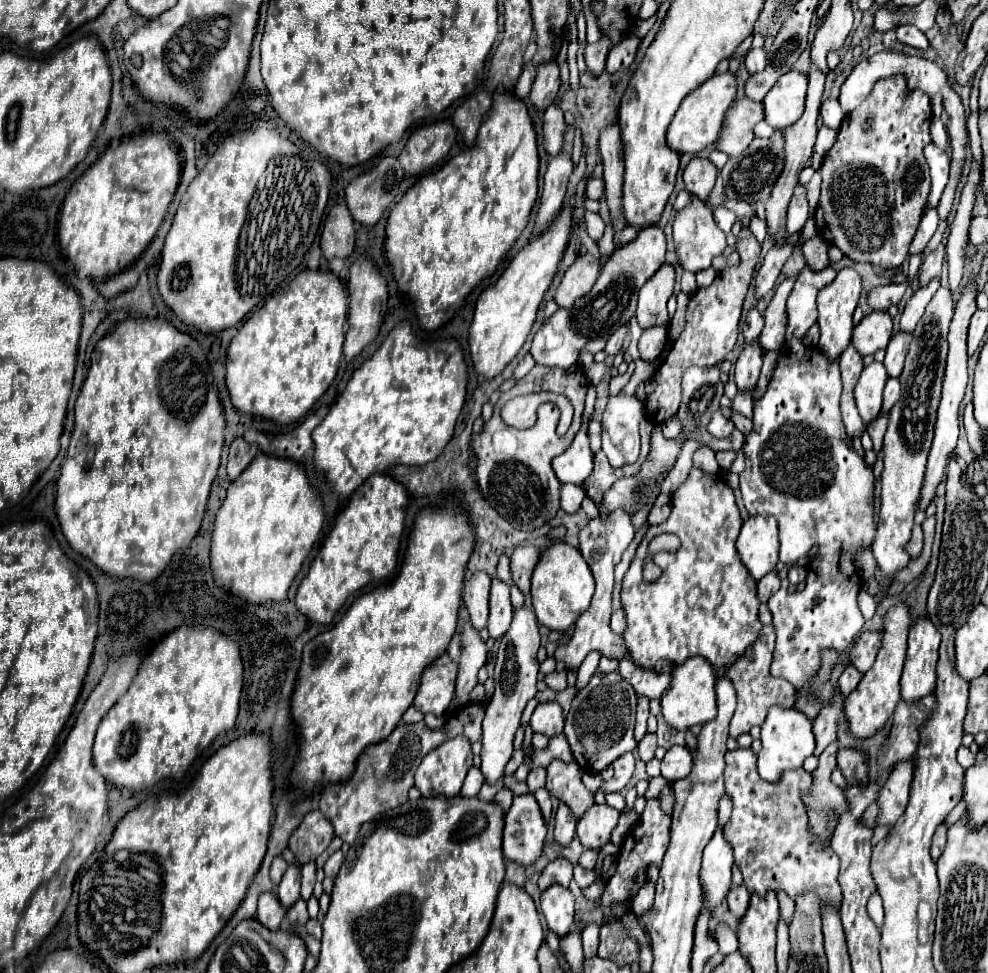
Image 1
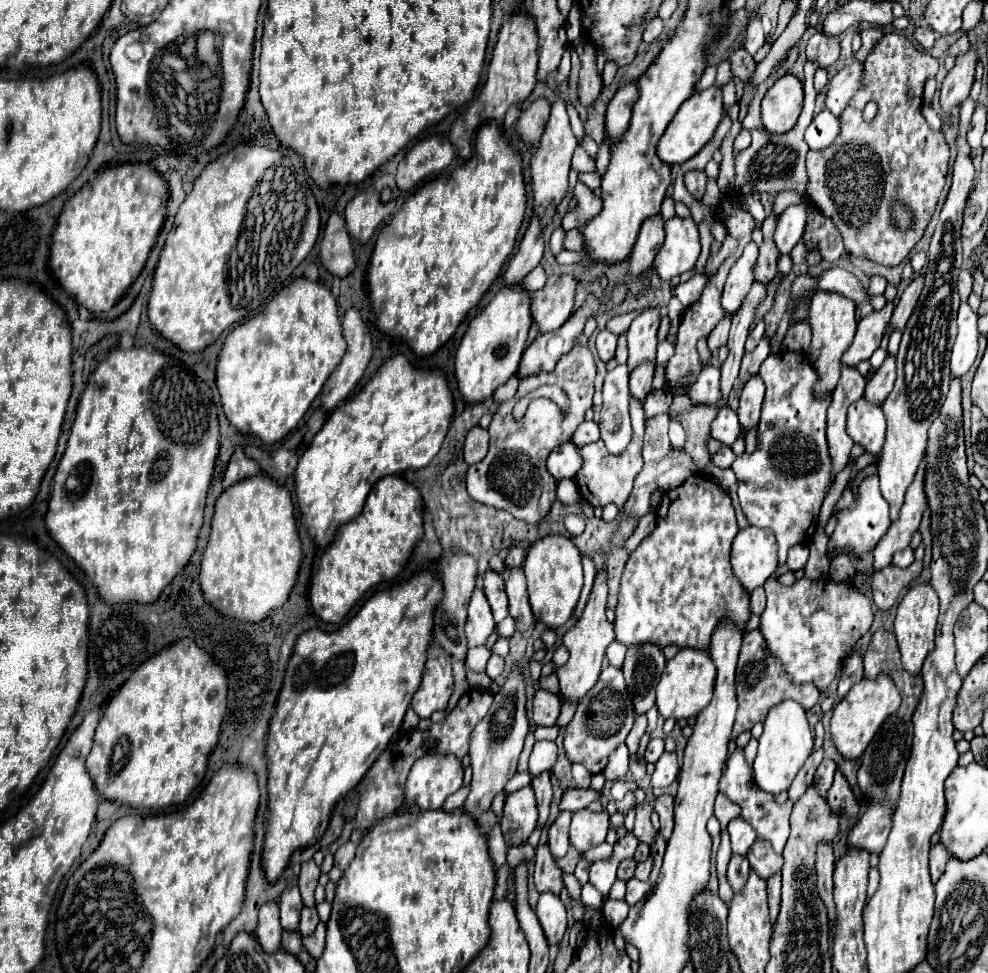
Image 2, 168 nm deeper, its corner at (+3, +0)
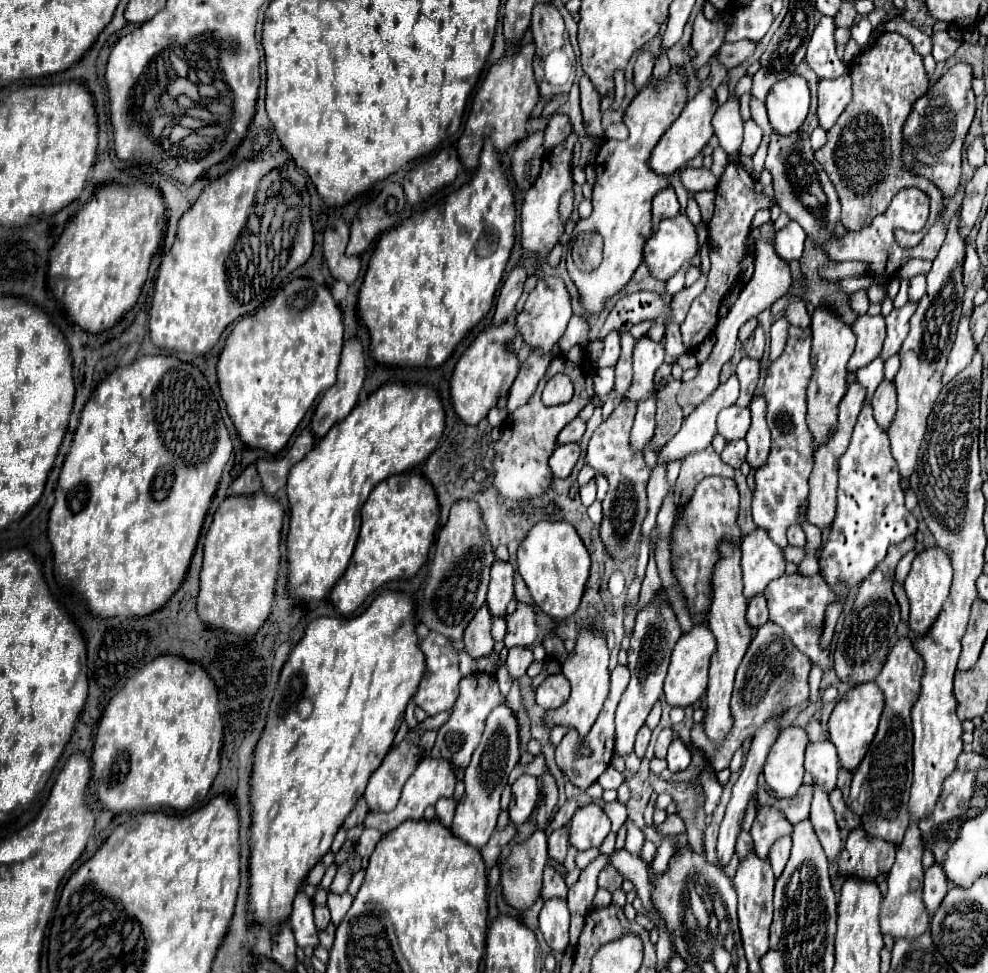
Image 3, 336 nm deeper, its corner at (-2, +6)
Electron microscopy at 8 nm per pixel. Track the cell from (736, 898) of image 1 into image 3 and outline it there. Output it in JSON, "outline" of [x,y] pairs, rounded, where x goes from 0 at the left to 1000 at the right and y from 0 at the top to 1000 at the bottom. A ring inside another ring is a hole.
{"outline":[[[750,854],[748,862],[746,862],[746,879],[748,879],[748,883],[756,881],[760,875],[762,875],[762,862],[760,862],[760,858],[756,854]]]}

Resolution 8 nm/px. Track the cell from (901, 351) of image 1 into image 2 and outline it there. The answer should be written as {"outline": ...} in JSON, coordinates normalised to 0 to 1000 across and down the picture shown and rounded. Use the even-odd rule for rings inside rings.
{"outline":[[[899,365],[895,369],[895,373],[891,375],[891,379],[887,381],[887,385],[883,387],[883,392],[877,396],[877,404],[874,408],[883,414],[893,414],[899,404],[903,402],[903,396],[905,396],[905,390],[907,390],[907,375],[905,375],[907,367],[905,365]]]}

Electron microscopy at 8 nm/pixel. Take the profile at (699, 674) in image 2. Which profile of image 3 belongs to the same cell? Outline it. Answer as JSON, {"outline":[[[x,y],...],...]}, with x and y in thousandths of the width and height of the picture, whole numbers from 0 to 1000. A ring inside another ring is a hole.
{"outline":[[[701,642],[699,649],[691,651],[689,657],[685,659],[681,673],[679,673],[679,683],[677,692],[673,698],[673,718],[679,727],[697,727],[703,725],[705,718],[714,714],[716,708],[716,692],[718,692],[718,677],[724,671],[724,655],[716,642]]]}

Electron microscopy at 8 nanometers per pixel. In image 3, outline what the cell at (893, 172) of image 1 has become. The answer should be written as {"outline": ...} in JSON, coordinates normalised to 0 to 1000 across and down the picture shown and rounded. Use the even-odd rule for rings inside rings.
{"outline":[[[892,34],[882,48],[871,52],[861,63],[859,77],[863,83],[861,106],[851,116],[849,124],[837,135],[837,147],[825,157],[825,163],[831,168],[845,190],[851,209],[851,229],[857,237],[869,237],[873,235],[873,229],[882,229],[884,223],[900,213],[904,200],[912,194],[928,192],[938,198],[942,207],[938,231],[930,239],[906,239],[906,246],[914,256],[926,254],[948,225],[948,215],[954,207],[946,190],[916,176],[912,168],[912,131],[920,120],[926,104],[940,89],[934,61],[924,52],[924,46],[914,36]]]}

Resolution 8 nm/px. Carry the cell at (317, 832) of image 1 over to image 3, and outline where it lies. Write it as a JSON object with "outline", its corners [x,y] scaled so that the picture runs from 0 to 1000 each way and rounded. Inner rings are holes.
{"outline":[[[365,819],[363,821],[363,825],[361,825],[361,829],[355,834],[355,838],[351,840],[351,844],[349,844],[349,852],[353,852],[353,850],[359,850],[359,848],[365,848],[367,846],[367,842],[369,842],[369,838],[373,836],[373,829],[369,827],[369,821]]]}

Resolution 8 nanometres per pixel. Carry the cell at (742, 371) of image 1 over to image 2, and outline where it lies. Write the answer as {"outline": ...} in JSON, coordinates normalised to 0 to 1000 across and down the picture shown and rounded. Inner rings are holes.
{"outline":[[[761,385],[761,390],[757,390],[757,394],[755,394],[753,400],[751,400],[749,420],[747,420],[749,437],[751,437],[755,443],[757,443],[759,439],[767,437],[771,410],[773,410],[773,392],[769,390],[769,385]]]}

